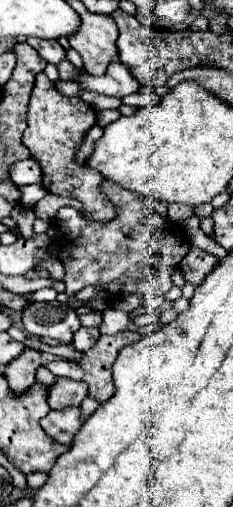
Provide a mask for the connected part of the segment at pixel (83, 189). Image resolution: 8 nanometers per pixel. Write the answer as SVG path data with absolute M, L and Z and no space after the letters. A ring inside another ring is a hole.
M41 72L35 80L35 88L29 102L27 112L27 128L23 132L23 144L29 148L31 158L35 158L43 170L43 188L51 194L63 198L75 198L83 204L83 216L91 216L95 222L109 222L115 218L115 206L103 196L99 184L103 178L95 174L89 166L79 166L73 160L77 146L83 142L85 132L95 126L97 114L95 110L85 104L81 98L67 98L63 96L55 84Z

